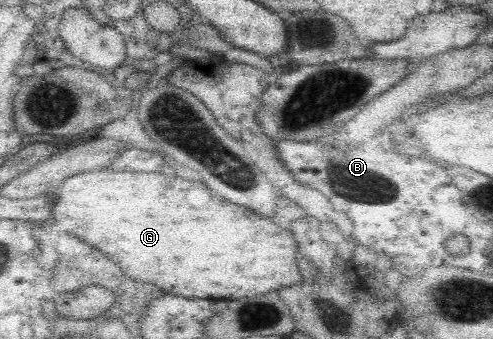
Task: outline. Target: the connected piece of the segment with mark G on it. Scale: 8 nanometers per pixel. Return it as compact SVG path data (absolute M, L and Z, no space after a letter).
M109 168L83 172L61 182L63 212L77 208L77 236L111 258L127 278L157 284L185 298L247 298L295 284L301 274L295 264L297 244L289 230L243 206L229 204L201 182L167 178L159 172L113 172Z

